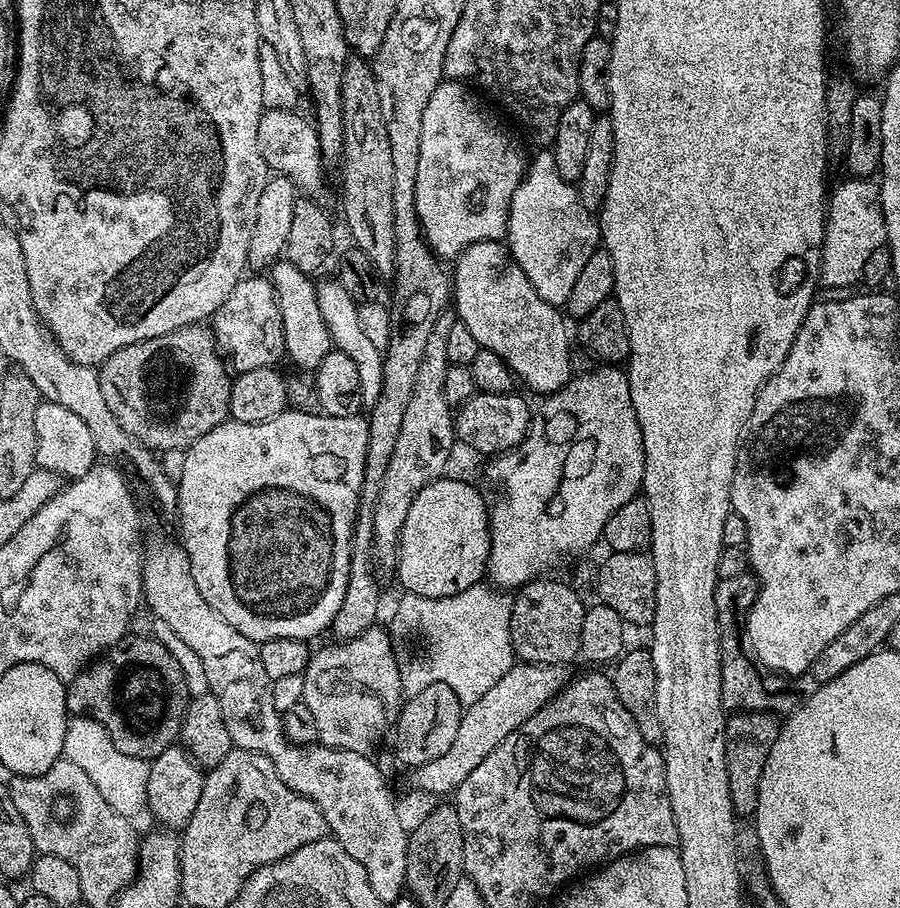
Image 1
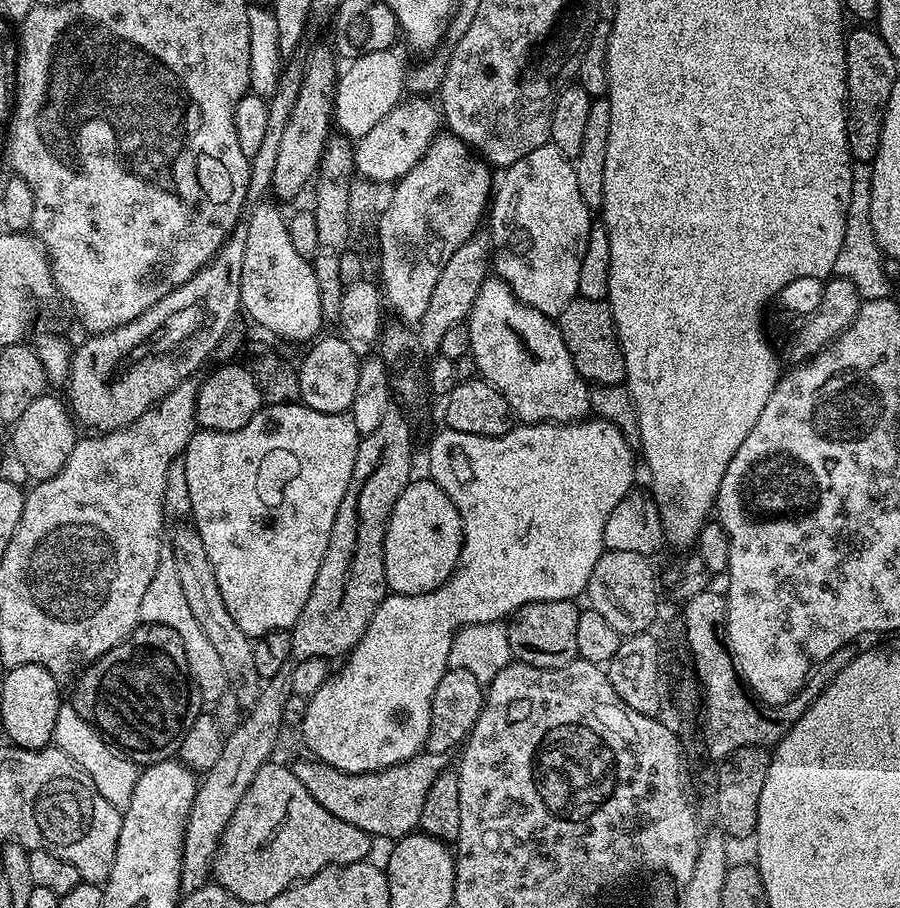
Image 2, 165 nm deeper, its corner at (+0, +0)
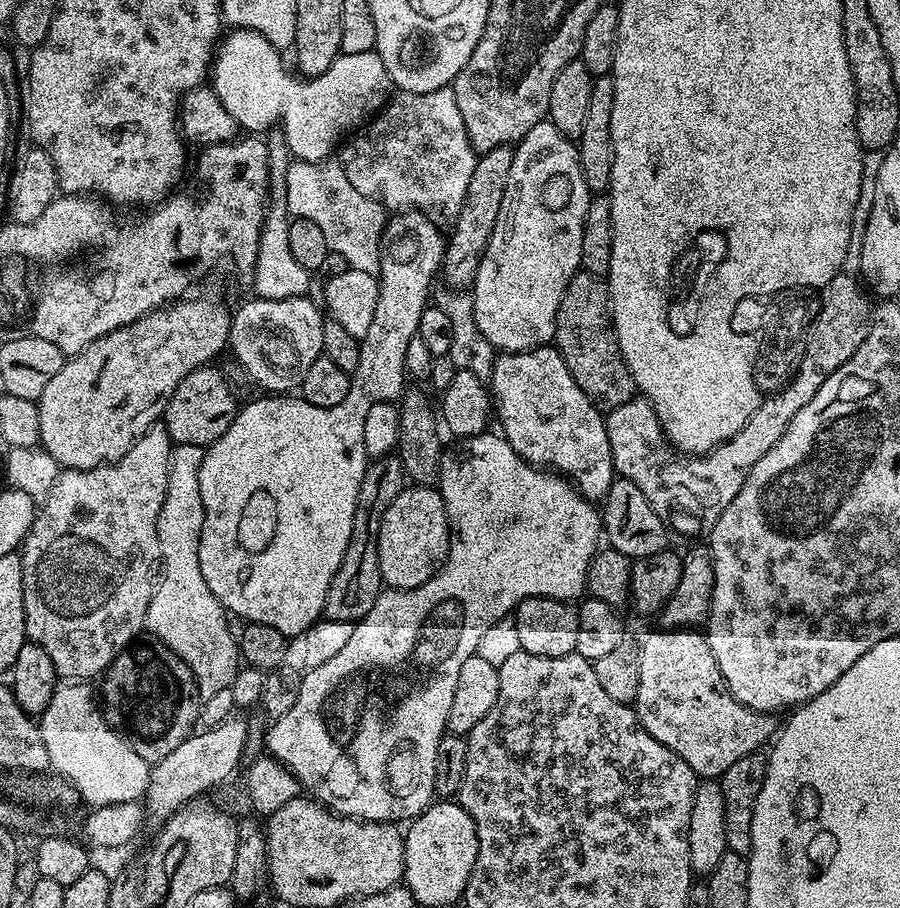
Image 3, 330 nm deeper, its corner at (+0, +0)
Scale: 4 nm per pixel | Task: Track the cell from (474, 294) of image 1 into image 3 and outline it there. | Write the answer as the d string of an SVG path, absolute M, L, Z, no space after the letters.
M545 346L543 348L532 348L529 352L502 352L493 359L492 362L492 379L490 381L490 395L494 401L494 416L498 421L500 419L499 431L504 439L510 442L510 446L514 446L516 453L524 459L526 464L534 464L538 468L551 470L557 474L563 474L567 479L571 480L576 491L580 495L585 496L587 500L593 502L603 501L605 494L610 490L614 479L614 469L612 467L612 455L610 454L610 438L606 438L606 426L604 425L604 416L601 409L590 402L590 398L586 398L586 394L582 394L582 386L578 386L578 382L574 382L574 378L570 374L570 370L566 366L566 362L562 358L562 354L554 346Z

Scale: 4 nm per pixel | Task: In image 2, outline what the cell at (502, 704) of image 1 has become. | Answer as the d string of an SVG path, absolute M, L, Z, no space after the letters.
M427 750L406 762L383 768L380 772L353 776L349 772L324 764L321 760L307 759L291 761L290 767L298 782L302 782L306 790L310 790L310 798L314 798L318 806L330 810L334 818L342 818L342 822L350 822L350 826L358 826L358 830L373 838L381 836L387 842L401 840L419 829L426 793L434 784L434 778L438 778L438 774L449 767L447 755Z

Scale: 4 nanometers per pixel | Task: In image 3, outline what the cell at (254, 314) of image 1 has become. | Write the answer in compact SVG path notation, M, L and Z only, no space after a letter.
M163 423L151 424L145 436L140 436L134 446L120 459L117 464L103 464L100 468L78 470L70 468L59 473L56 484L49 496L39 505L32 528L28 531L22 547L19 549L22 562L22 590L26 606L26 634L31 643L42 646L46 654L50 654L50 662L54 662L57 677L68 682L88 682L108 671L114 658L137 639L139 632L145 631L144 619L150 606L150 598L156 592L156 582L160 579L160 543L158 542L158 514L162 510L162 502L168 489L168 471L172 461L173 450L170 434L164 429Z

